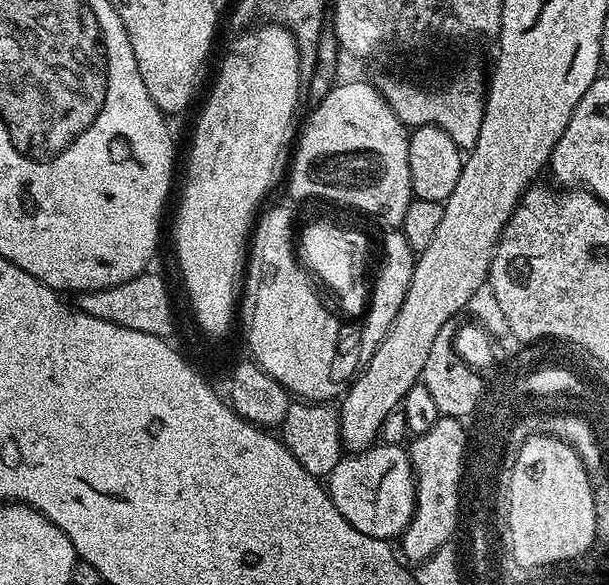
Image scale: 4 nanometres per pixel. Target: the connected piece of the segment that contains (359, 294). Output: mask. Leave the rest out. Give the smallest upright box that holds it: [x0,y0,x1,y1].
[296,220,370,317]

